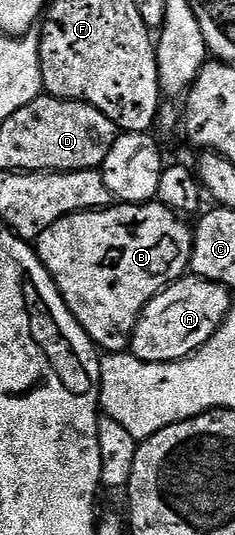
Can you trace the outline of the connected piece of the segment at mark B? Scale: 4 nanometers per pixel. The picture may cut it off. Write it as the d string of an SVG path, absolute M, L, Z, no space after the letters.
M157 200L143 204L113 204L103 210L85 210L78 214L66 216L62 220L50 224L50 228L46 228L39 238L35 239L34 249L37 256L40 257L40 263L50 272L50 276L62 296L62 300L68 305L70 312L76 317L81 328L87 332L93 346L110 354L127 351L132 340L132 333L136 327L136 322L140 318L140 313L144 311L144 305L155 294L159 294L160 291L165 290L169 284L178 281L189 273L192 261L192 235L194 230L191 225L187 226L183 221L187 222L183 217L177 216L176 212L161 205Z

